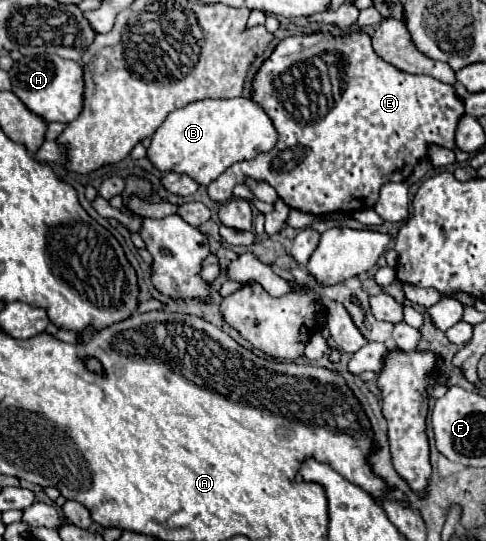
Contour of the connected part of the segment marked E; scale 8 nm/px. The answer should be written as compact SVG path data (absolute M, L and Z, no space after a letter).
M358 29L344 37L312 33L282 39L252 79L252 101L256 101L270 117L278 141L268 153L234 163L212 181L208 185L212 201L230 201L234 197L232 189L246 183L248 177L272 185L290 209L312 215L328 211L354 213L374 207L380 185L388 181L406 181L414 165L428 157L428 145L432 143L456 151L456 161L470 159L470 155L462 153L454 143L454 129L464 113L464 103L456 97L452 85L444 85L428 75L404 73L394 65L388 65L384 59L376 57L370 37Z

